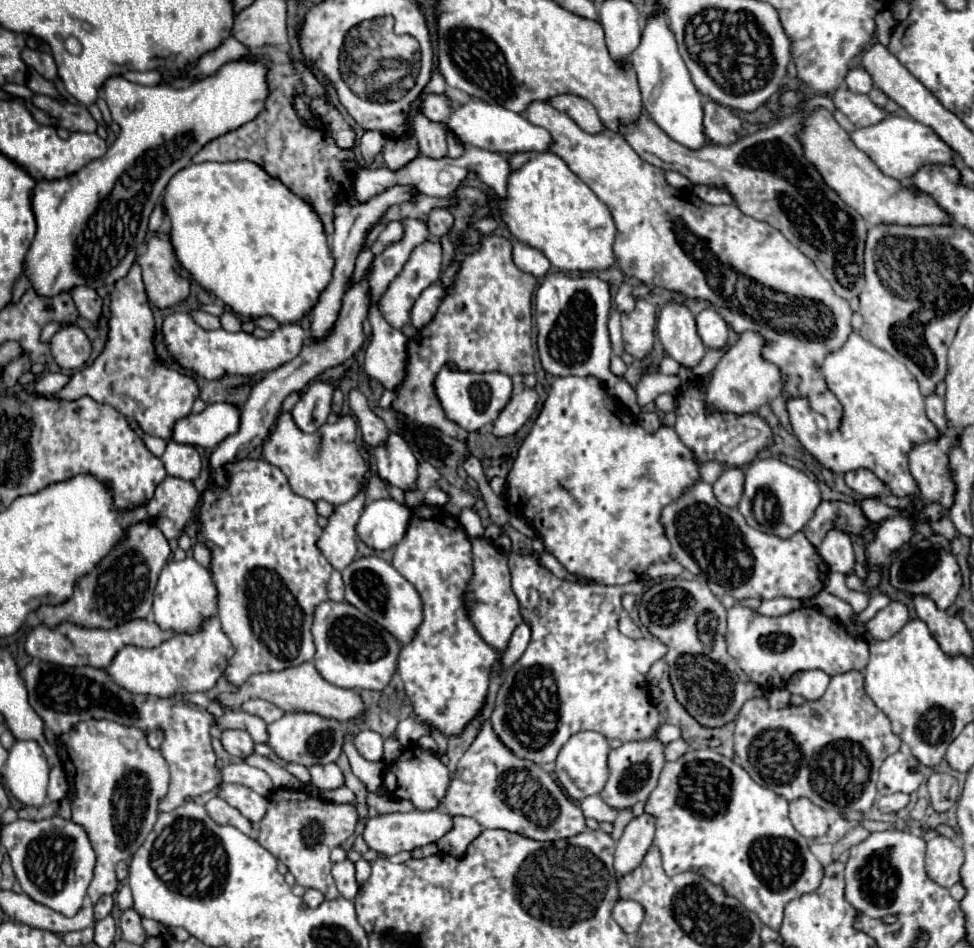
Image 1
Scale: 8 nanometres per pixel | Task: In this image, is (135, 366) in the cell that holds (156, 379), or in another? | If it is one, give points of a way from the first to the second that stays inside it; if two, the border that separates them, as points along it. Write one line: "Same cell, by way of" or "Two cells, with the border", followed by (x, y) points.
Same cell, by way of (144, 374)

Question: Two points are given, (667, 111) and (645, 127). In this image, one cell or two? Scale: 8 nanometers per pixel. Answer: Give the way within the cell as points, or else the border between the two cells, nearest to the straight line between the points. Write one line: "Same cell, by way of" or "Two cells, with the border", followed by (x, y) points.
Two cells, with the border (644, 113), (647, 113), (649, 118), (671, 140), (678, 143)

